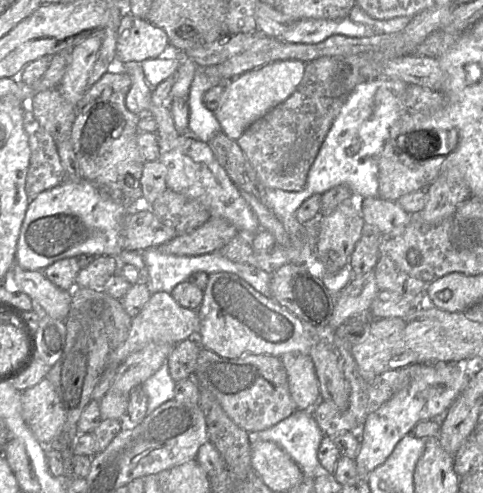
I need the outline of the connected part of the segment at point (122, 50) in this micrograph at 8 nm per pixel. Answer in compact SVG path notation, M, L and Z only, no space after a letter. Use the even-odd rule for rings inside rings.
M128 11L120 19L117 30L116 59L120 64L140 63L146 59L157 58L169 47L166 32L144 18L131 15Z

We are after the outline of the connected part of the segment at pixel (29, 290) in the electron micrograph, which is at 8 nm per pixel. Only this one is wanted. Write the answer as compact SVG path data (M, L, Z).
M14 263L13 280L19 291L27 294L33 311L41 311L51 318L65 320L70 309L71 294L50 282L42 271L28 271Z

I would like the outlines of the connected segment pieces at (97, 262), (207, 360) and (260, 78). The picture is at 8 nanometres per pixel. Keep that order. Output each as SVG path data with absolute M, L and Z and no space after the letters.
M117 255L97 256L88 266L80 269L76 278L76 286L103 290L106 281L116 273L117 269Z
M202 347L193 378L200 390L211 392L228 417L248 433L270 428L297 411L289 391L286 369L276 356L244 354L231 359Z
M281 60L225 82L219 106L213 111L225 135L236 141L254 121L285 101L301 82L305 67L306 63L301 60Z

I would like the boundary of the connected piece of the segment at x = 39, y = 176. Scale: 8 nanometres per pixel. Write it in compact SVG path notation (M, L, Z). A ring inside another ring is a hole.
M25 105L23 126L28 136L30 163L25 190L30 199L54 188L67 179L59 158L56 143L40 125L28 105Z

